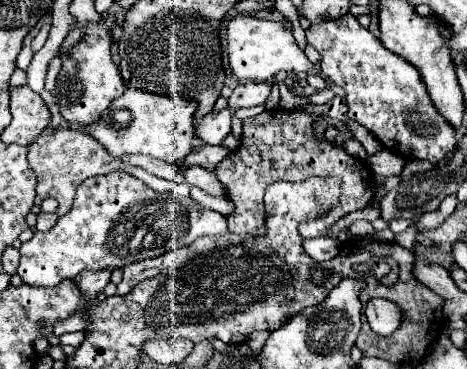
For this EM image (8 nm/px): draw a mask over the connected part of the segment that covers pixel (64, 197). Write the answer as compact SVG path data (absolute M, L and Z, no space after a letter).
M45 128L39 138L35 142L31 142L29 146L29 164L37 176L37 196L45 196L45 198L55 198L59 202L57 214L61 216L63 212L69 212L69 206L73 204L73 196L77 186L89 178L89 176L99 176L99 174L111 174L111 172L127 172L135 178L139 178L141 182L145 182L151 190L155 192L171 192L173 182L153 176L147 170L139 168L139 166L131 166L125 164L113 156L109 156L105 152L105 148L101 148L101 144L97 144L97 140L85 136L85 132L81 130L71 130L71 128Z

